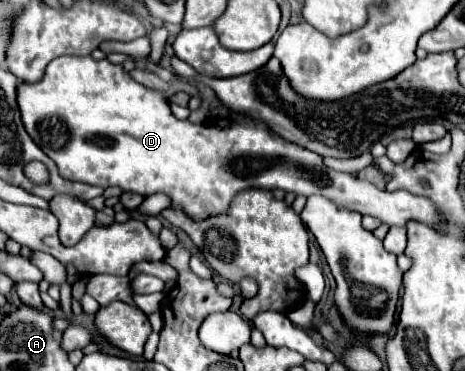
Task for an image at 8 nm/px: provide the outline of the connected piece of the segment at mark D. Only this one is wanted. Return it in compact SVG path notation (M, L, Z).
M92 56L54 58L48 64L46 74L40 82L34 84L20 82L20 86L16 86L16 102L26 132L56 162L62 178L78 180L102 188L120 186L124 192L136 192L142 196L164 192L172 198L174 206L182 204L184 212L190 214L192 220L204 220L208 216L224 212L232 196L238 194L240 190L280 188L294 194L328 196L336 204L356 210L360 214L376 216L388 226L406 226L410 220L414 220L432 226L442 234L448 230L448 220L428 198L414 196L404 190L386 192L366 180L354 178L352 174L336 172L324 166L322 156L312 154L310 150L300 148L282 138L272 138L268 126L262 120L254 118L254 122L248 124L226 120L226 126L190 124L188 120L178 120L170 112L168 100L160 92L144 88L142 84L132 80L122 66L116 66L108 60L94 60Z

